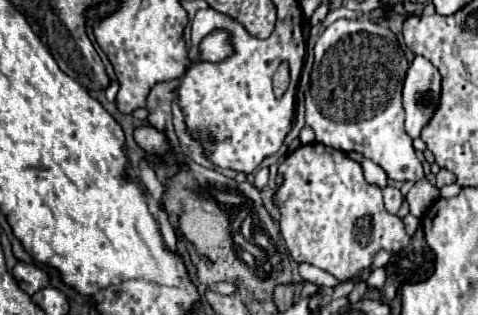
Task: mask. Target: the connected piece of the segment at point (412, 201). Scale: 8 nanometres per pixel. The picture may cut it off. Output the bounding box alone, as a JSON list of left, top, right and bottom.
[406,178,440,216]

